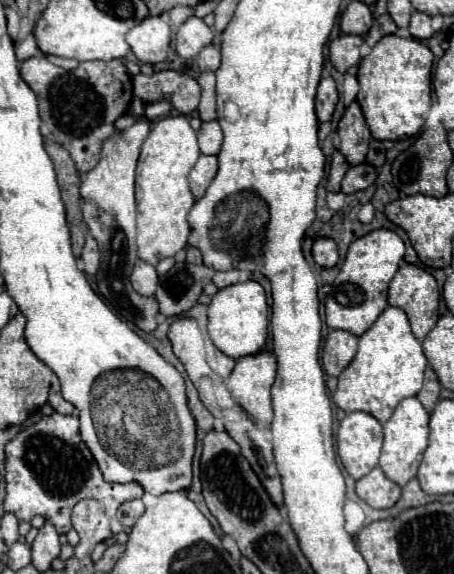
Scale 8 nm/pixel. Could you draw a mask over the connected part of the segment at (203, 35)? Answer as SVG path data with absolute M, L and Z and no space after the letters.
M191 16L189 20L185 20L185 24L181 24L175 46L177 46L177 54L183 60L191 60L201 52L201 48L205 48L211 42L213 42L211 28L207 28L203 20Z

